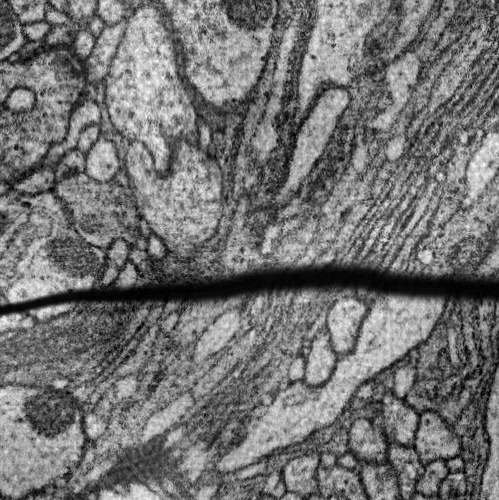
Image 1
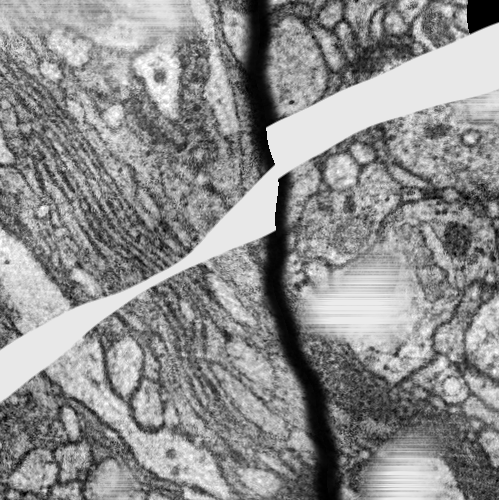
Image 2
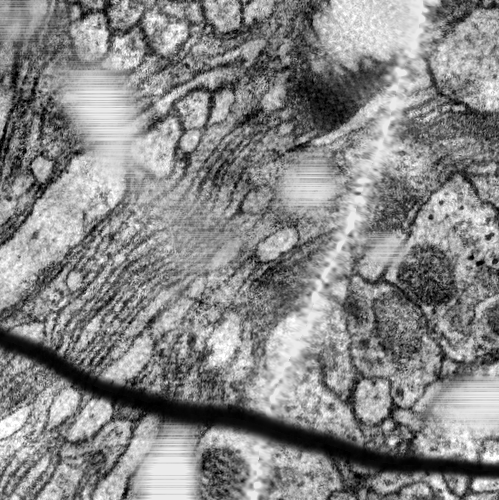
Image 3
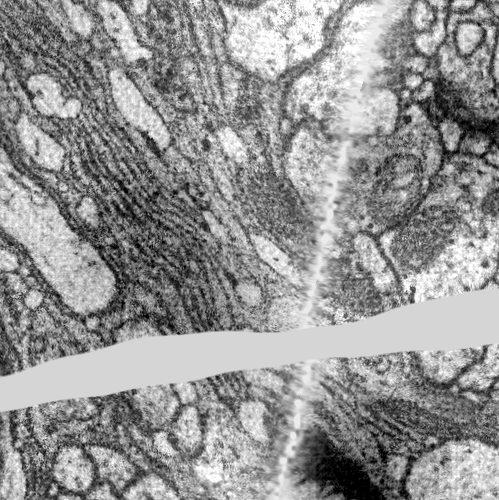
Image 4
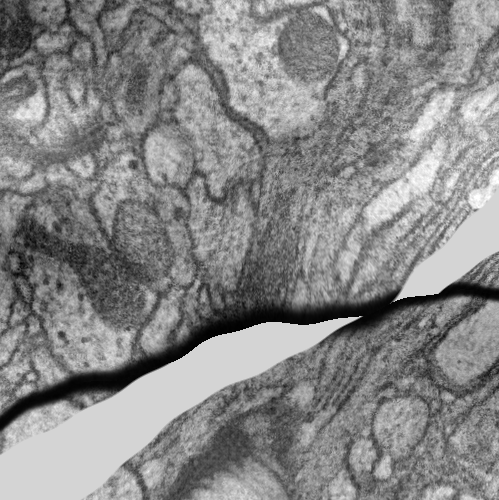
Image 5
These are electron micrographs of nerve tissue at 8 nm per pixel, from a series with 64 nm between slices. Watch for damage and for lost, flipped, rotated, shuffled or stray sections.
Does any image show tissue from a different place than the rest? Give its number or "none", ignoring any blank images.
none

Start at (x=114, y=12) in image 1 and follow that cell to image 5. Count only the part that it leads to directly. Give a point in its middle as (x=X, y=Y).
(x=186, y=49)

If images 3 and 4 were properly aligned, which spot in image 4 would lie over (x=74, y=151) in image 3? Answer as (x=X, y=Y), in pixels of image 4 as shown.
(x=65, y=316)

